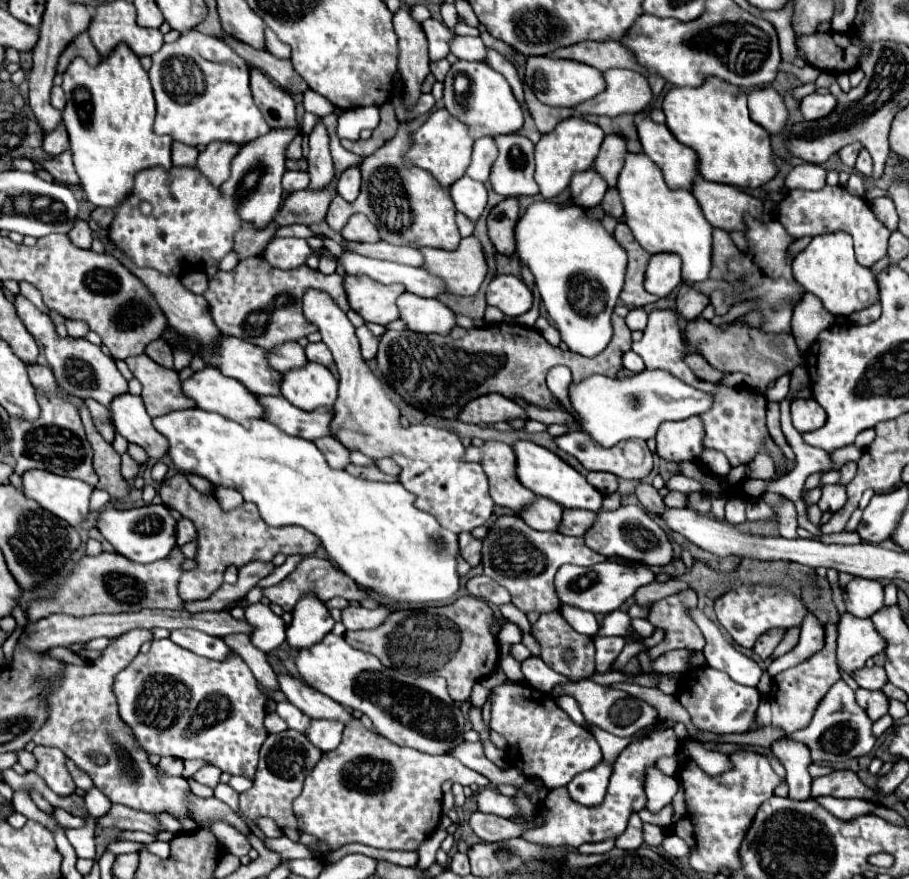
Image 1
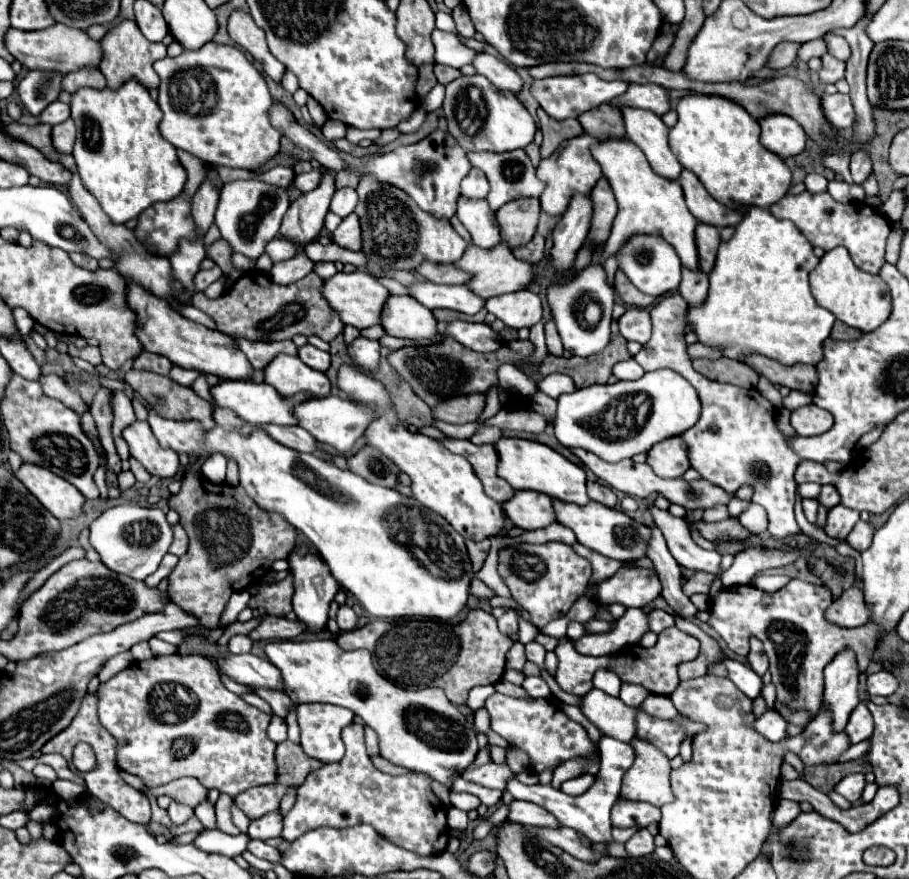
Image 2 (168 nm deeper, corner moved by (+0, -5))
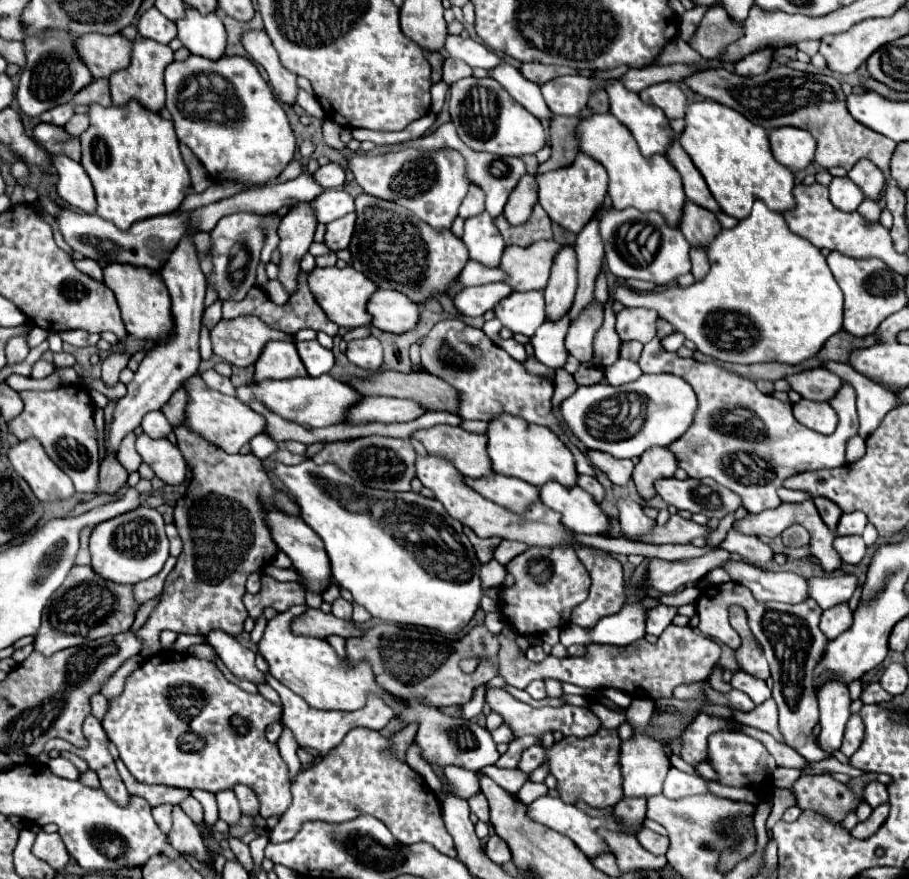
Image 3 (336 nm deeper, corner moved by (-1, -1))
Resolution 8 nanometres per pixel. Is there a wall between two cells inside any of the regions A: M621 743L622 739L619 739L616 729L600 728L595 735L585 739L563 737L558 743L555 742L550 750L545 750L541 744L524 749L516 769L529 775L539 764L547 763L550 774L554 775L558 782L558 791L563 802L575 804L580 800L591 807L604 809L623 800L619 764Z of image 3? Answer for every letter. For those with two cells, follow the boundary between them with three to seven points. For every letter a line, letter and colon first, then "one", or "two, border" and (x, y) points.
A: one

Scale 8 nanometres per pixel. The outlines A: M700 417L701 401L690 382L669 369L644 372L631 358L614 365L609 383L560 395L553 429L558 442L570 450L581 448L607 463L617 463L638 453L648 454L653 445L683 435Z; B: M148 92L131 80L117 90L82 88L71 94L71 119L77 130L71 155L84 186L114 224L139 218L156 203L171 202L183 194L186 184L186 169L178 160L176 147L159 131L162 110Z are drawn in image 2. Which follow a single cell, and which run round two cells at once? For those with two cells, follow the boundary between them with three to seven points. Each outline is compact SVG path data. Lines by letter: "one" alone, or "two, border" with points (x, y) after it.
A: two, border (645, 373), (639, 378), (631, 380), (612, 379)
B: one

